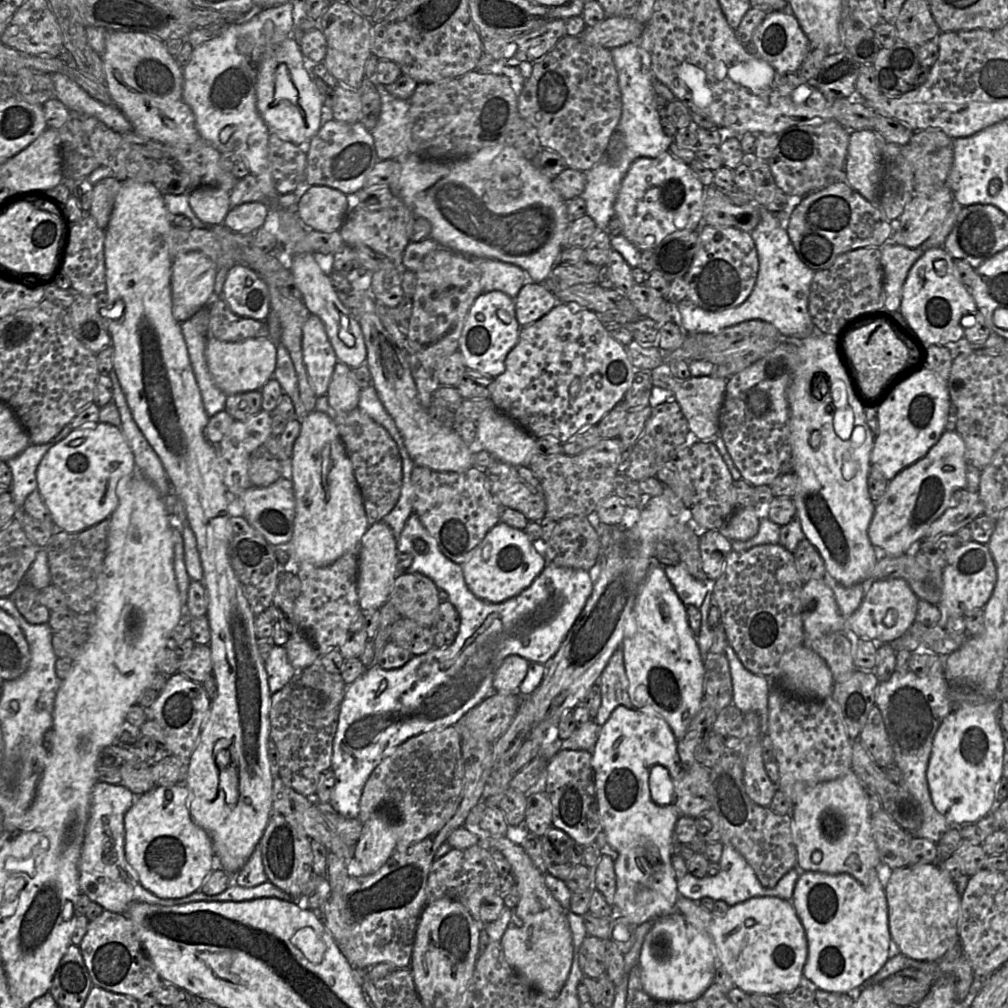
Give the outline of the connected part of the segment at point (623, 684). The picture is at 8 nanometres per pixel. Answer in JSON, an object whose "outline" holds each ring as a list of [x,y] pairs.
{"outline":[[[619,647],[613,653],[596,681],[601,690],[601,705],[593,720],[599,726],[605,724],[616,707],[633,708],[628,693],[628,682],[624,667],[623,651]]]}

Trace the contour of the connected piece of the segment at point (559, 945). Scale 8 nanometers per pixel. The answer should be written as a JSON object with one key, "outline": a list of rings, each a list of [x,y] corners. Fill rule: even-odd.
{"outline":[[[478,833],[480,843],[488,850],[499,850],[511,865],[511,874],[520,894],[520,900],[512,909],[512,917],[500,943],[508,964],[524,982],[544,994],[556,999],[568,979],[572,959],[573,941],[567,920],[567,910],[553,897],[543,875],[537,870],[526,851],[506,836],[496,837]]]}

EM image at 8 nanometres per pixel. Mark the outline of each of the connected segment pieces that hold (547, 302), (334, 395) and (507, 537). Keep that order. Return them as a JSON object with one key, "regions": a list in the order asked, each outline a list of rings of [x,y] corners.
{"regions":[[[[532,282],[522,286],[514,301],[516,319],[526,327],[547,314],[558,299],[546,284]]],[[[339,362],[335,365],[326,396],[335,413],[349,412],[358,407],[361,389],[354,381],[352,369]]],[[[499,522],[488,531],[461,568],[469,590],[484,601],[497,604],[528,588],[545,566],[544,556],[537,552],[523,530]]]]}

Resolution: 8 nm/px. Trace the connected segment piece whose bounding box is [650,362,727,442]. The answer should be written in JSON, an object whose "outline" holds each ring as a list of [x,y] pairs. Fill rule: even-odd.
{"outline":[[[667,363],[651,372],[653,385],[671,390],[674,398],[688,420],[690,431],[699,440],[715,439],[720,435],[720,411],[724,402],[727,379],[717,376],[691,376],[688,379],[673,377],[667,370]]]}

